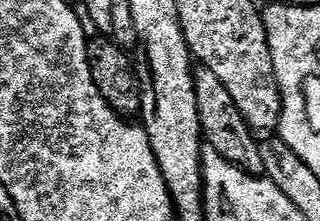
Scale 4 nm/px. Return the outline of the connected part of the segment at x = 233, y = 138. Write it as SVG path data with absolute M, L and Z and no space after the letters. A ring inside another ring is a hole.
M199 65L193 71L195 77L195 93L197 95L197 113L203 126L203 137L206 146L216 151L225 161L229 161L234 167L239 167L249 175L262 176L264 148L259 148L256 136L251 126L243 120L243 115L237 109L233 97L229 97L229 89L221 85L221 77L213 73L213 69Z

